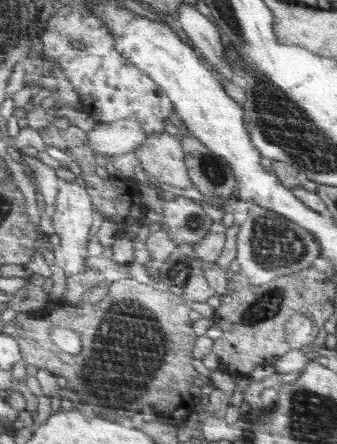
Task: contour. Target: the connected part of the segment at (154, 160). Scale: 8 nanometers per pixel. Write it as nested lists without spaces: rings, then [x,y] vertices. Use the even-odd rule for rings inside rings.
[[[168,132],[149,135],[136,154],[140,157],[142,168],[152,179],[182,188],[195,186],[186,164],[183,135]]]

